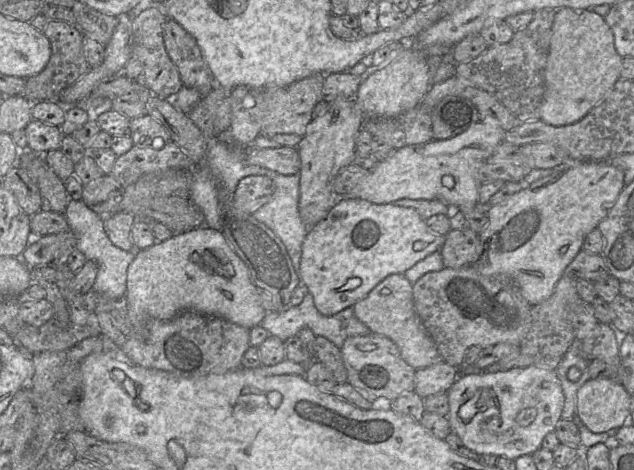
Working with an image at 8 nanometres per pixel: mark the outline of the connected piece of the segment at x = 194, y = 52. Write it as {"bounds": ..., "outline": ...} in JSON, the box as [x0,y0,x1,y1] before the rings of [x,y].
{"bounds":[164,18,218,97],"outline":[[[167,18],[164,25],[164,44],[169,57],[179,71],[183,86],[196,89],[201,97],[203,97],[218,85],[195,38],[172,18]]]}

